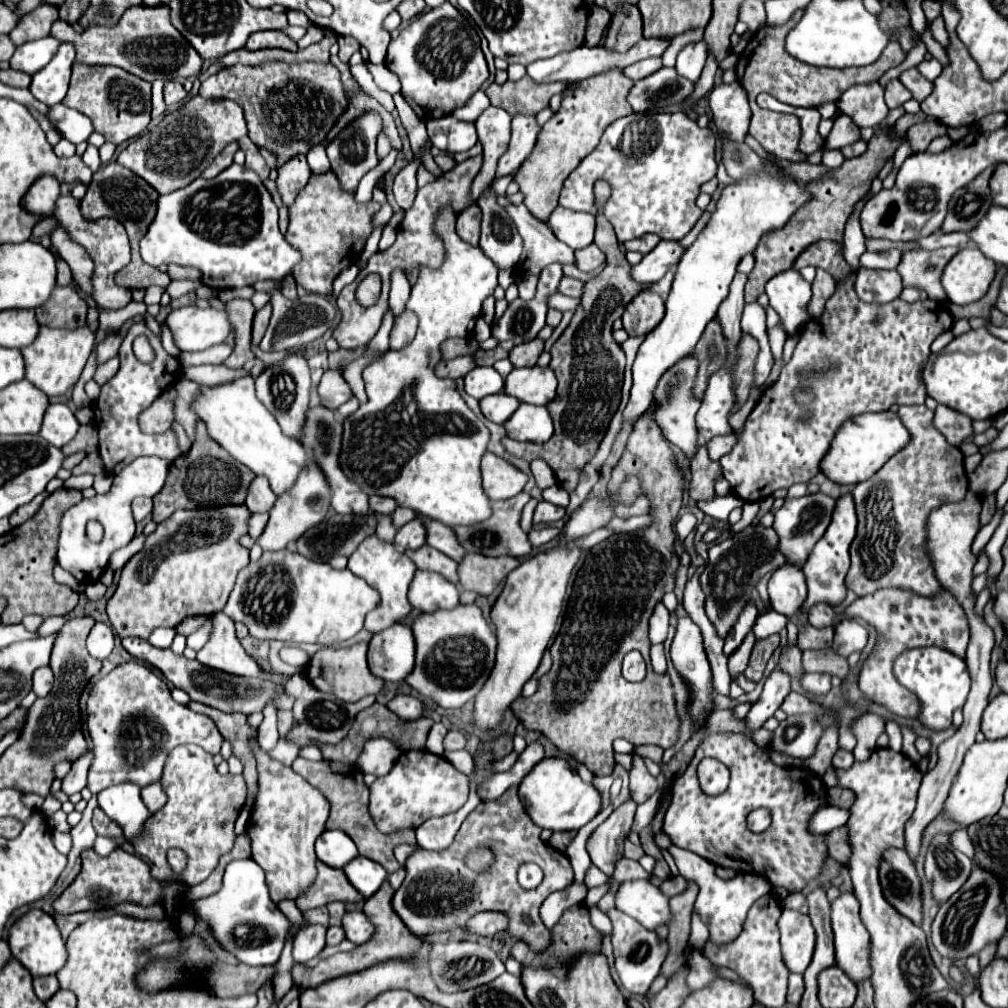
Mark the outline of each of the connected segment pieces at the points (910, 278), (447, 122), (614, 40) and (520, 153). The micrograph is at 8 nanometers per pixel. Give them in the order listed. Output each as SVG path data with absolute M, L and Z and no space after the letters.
M944 247L938 251L904 251L902 261L898 265L898 273L902 275L904 287L920 287L926 289L928 297L934 301L944 301L946 293L942 289L940 277L948 261L960 251L960 247Z
M446 115L440 119L430 119L430 121L426 121L426 127L428 127L428 135L432 139L432 145L446 153L468 151L478 141L474 125L458 121L452 115Z
M618 3L602 47L608 51L624 53L640 39L642 39L642 15L638 7L634 3Z
M514 117L512 119L512 141L510 141L508 151L498 161L494 179L514 173L526 161L526 157L530 157L538 133L540 133L540 127L536 123L536 117Z

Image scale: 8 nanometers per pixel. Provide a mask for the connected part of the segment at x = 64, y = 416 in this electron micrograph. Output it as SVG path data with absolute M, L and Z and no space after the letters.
M52 403L44 413L44 423L38 435L50 441L54 447L64 447L78 433L80 423L64 403Z

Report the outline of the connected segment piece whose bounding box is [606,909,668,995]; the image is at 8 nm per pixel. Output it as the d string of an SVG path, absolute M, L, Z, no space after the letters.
M610 909L606 915L610 917L610 921L614 925L612 945L614 945L614 957L616 957L616 971L622 979L622 985L632 993L646 995L650 983L656 979L656 975L668 955L668 941L660 939L654 931L642 927L638 921L634 921L630 915L626 915L618 909Z

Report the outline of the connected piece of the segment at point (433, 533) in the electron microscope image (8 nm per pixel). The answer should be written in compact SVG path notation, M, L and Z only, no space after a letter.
M418 515L418 517L422 519L422 523L426 527L426 543L432 545L434 549L442 551L450 559L462 561L466 551L462 549L462 545L458 545L458 539L454 537L454 531L448 525L438 523L438 521L430 519L430 517L424 517L424 515Z

